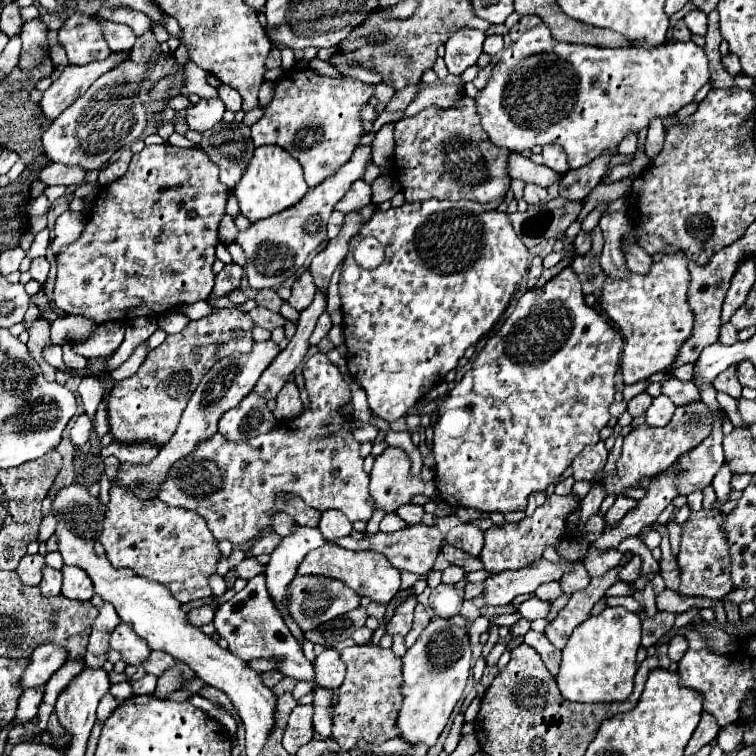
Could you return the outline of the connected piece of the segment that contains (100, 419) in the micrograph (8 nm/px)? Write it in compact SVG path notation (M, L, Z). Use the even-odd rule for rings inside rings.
M101 402L99 410L95 414L95 432L99 438L103 438L109 432L109 414L107 414L107 404Z

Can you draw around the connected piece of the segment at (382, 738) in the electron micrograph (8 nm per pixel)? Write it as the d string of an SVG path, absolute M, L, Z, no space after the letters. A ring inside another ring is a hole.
M371 644L345 648L341 650L341 656L347 664L347 676L339 688L339 698L335 704L333 740L337 740L343 750L351 750L361 740L371 744L383 744L391 738L397 738L397 716L403 702L403 694L399 692L403 684L401 658L397 658L389 648L379 648Z

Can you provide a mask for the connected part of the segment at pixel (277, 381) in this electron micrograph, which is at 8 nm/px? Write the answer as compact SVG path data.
M317 292L313 304L301 312L297 332L295 332L293 340L289 342L289 346L279 352L279 356L269 364L269 368L263 372L263 376L255 384L255 390L261 390L261 394L265 394L267 400L277 398L277 394L285 386L287 378L303 362L303 358L309 350L309 336L315 328L317 318L325 312L325 308L327 308L327 298L325 298L325 294Z

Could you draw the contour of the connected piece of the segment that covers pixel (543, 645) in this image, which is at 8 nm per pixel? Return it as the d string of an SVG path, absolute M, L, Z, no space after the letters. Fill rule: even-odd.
M529 630L529 632L525 634L525 644L533 646L533 648L541 654L547 670L549 670L553 676L557 676L559 664L561 664L561 650L557 650L557 648L545 638L545 634L539 634L539 632L535 632L535 630Z

